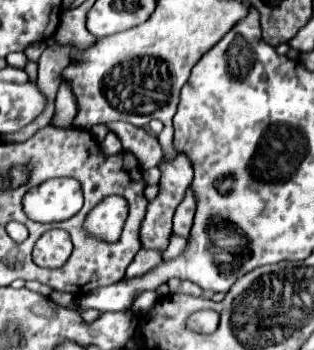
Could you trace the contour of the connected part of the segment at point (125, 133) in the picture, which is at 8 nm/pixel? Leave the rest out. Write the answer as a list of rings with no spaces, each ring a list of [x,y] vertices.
[[[114,122],[114,124],[106,124],[106,126],[120,138],[124,150],[130,150],[138,156],[142,170],[150,170],[150,168],[158,166],[158,162],[162,160],[162,148],[160,148],[156,136],[148,134],[144,128],[138,128],[138,126],[126,124],[126,122]]]

